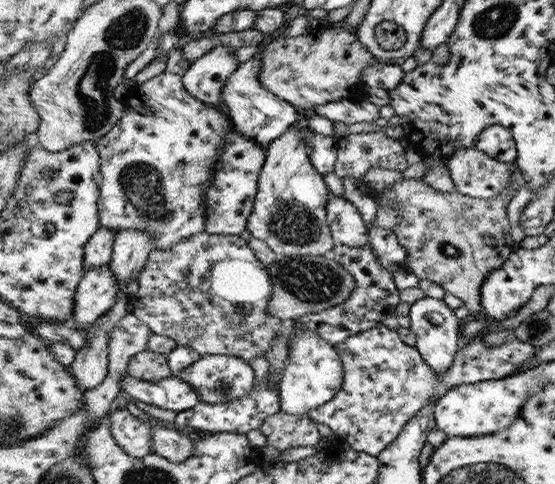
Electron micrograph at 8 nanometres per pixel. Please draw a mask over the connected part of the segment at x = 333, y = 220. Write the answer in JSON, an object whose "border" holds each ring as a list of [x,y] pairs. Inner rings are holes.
{"border":[[[330,194],[327,220],[336,243],[347,247],[368,245],[369,234],[362,214],[348,199]]]}

